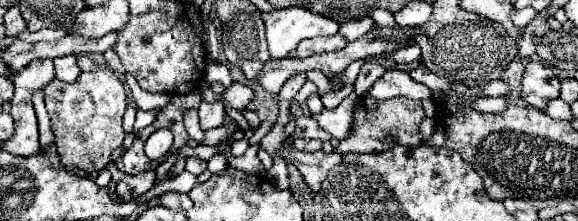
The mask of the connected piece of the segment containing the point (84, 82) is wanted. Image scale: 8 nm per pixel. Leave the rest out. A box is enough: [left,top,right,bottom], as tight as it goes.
[44,68,126,176]

